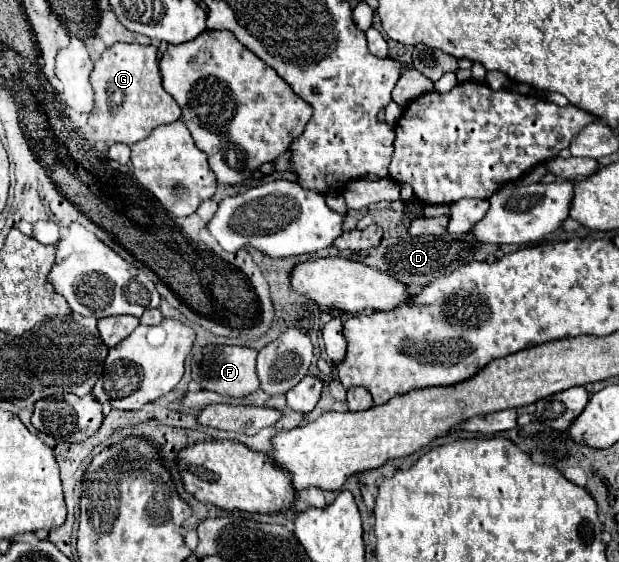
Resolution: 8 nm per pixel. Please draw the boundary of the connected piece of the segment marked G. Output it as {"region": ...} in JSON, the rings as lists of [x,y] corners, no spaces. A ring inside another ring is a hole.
{"region":[[[118,42],[104,50],[104,54],[94,62],[90,84],[96,92],[96,108],[88,118],[88,124],[94,130],[92,140],[102,140],[106,144],[122,142],[130,146],[138,140],[144,140],[156,126],[170,124],[180,118],[176,100],[162,88],[158,48],[152,44],[142,46]]]}

